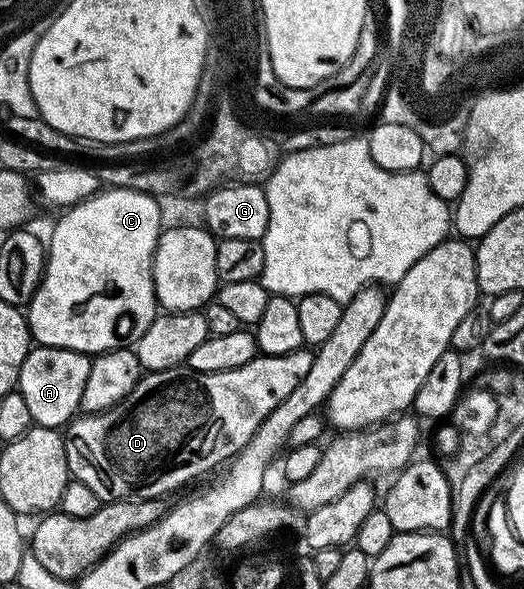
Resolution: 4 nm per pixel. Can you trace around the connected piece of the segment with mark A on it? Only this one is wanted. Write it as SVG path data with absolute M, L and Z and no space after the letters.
M50 345L30 348L27 359L23 359L23 367L19 371L16 392L21 393L27 402L34 426L60 430L78 416L83 399L83 387L87 387L92 366L88 353Z

